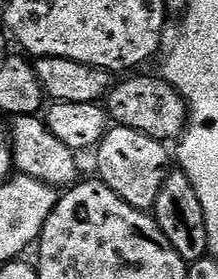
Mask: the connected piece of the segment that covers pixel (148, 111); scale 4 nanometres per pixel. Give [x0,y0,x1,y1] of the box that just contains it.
[103,74,189,143]

